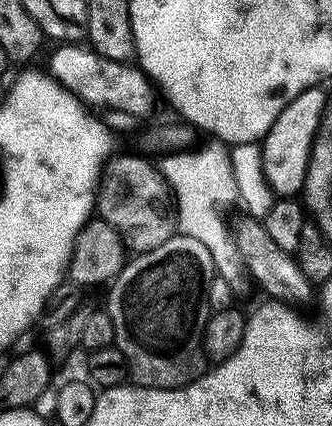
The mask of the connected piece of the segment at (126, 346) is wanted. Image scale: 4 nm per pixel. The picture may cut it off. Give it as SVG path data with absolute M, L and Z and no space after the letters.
M172 235L165 243L161 243L161 247L153 247L153 251L132 256L110 282L106 290L105 312L113 319L115 345L121 355L125 355L127 372L136 386L144 389L180 389L203 376L203 332L209 316L207 285L215 276L213 255L209 255L205 243L197 243L197 239L182 235Z

